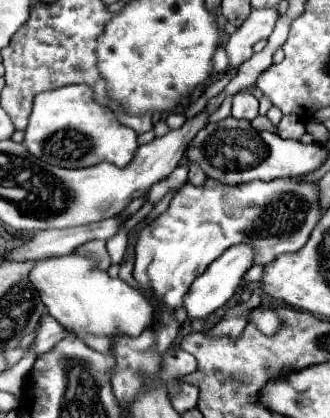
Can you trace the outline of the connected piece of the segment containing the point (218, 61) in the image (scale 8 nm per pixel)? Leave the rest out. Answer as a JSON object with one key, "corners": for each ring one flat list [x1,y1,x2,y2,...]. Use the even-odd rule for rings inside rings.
{"corners":[[218,47,218,51,212,57,212,65,214,65,212,75,218,75,218,73,226,71,226,67,228,67,228,53,224,51,224,47]]}

